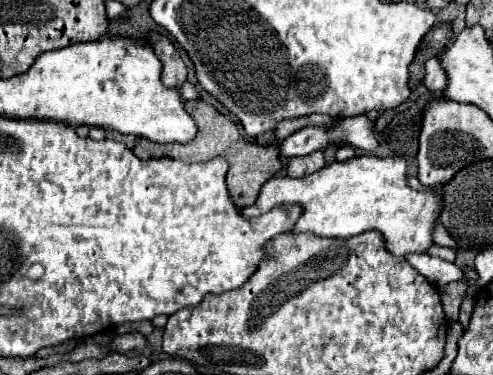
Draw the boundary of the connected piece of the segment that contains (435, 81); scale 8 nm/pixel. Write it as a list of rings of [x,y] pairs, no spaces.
[[[435,55],[433,59],[429,59],[425,63],[425,69],[427,69],[427,75],[425,75],[425,85],[431,89],[431,91],[443,91],[447,87],[447,73],[445,73],[445,67],[441,65],[441,57],[437,59],[439,55]]]

